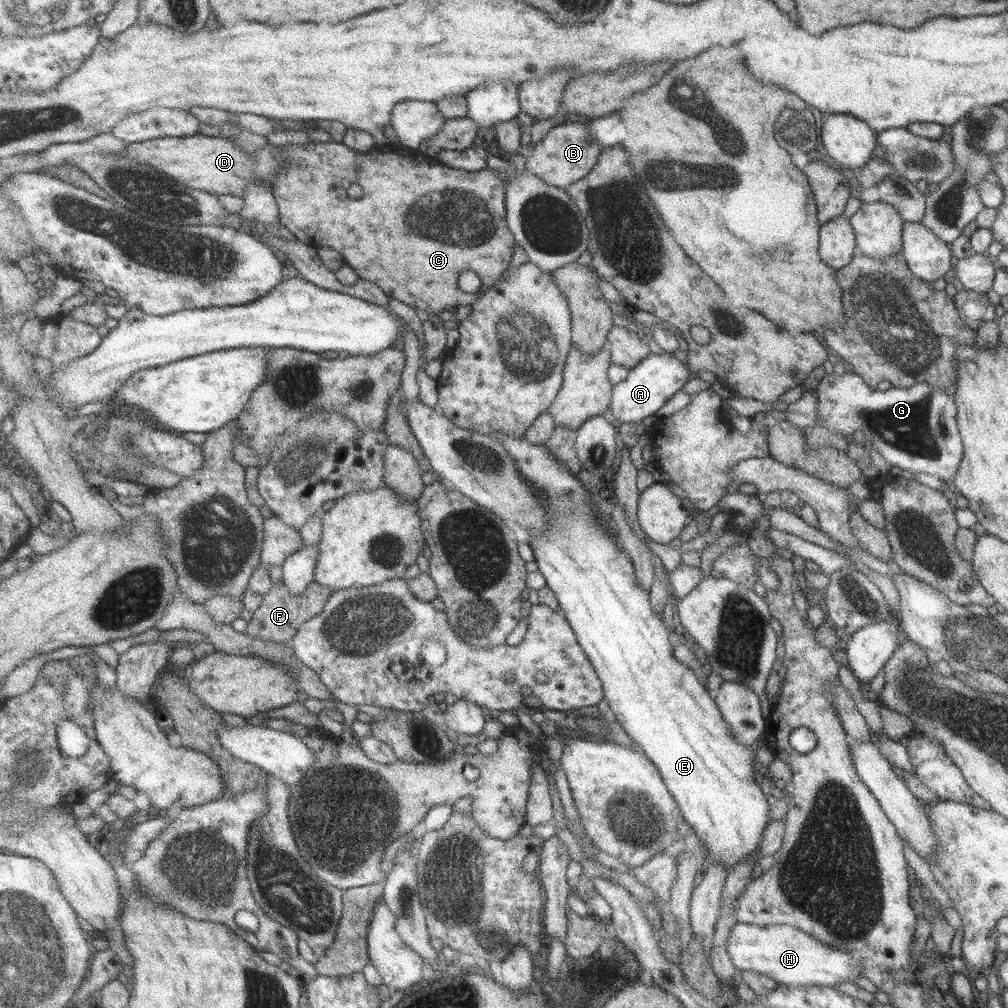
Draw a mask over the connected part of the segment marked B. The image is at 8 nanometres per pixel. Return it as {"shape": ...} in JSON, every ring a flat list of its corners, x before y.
{"shape":[[567,121,559,126,552,128,550,134,534,147,533,155,527,158,526,168,528,171,540,176,546,183,568,189,574,182,587,176,587,173,594,168,598,157,600,156,600,146,590,137,588,133,588,124,586,121]]}

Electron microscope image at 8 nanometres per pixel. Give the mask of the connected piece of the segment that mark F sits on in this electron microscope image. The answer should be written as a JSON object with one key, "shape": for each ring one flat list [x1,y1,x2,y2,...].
{"shape":[[284,580,281,584,275,582,269,589,269,592,262,596,259,608,252,613,252,618,248,622,246,633,249,636,254,636,261,640,290,643,302,624,305,624,315,615,323,612,323,609,333,592,333,589,315,581,313,584,309,584,300,595,294,595,287,584,285,584]]}

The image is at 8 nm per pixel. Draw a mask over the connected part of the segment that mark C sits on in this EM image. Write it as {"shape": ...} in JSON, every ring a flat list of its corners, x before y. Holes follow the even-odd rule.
{"shape":[[343,140,332,142,317,142,307,144,292,144,281,146,280,151,288,158,288,162,278,170,278,180,273,184,274,195,278,199,280,217,282,224,301,242,314,247,331,247,341,252,349,266,353,268,359,278,369,279,376,282,378,286,390,297,401,301,411,308,425,311,428,314,451,311,459,306,472,306,478,302,487,291,498,285,506,274,506,270,512,265,514,254,519,245,510,230,506,219,506,187,499,175,493,169,470,171,462,168,453,168,443,164,437,156,425,154,422,149,411,149,403,144,382,145,371,152,356,152,349,148],[353,184,359,184,365,192,363,198,353,200,349,198,349,188],[465,270,474,271,481,280,481,288,473,294,463,292,459,288,459,276]]}

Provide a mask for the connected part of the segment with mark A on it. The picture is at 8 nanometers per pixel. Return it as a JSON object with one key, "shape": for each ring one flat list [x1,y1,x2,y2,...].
{"shape":[[652,353,651,357,643,358,638,365,629,369,625,380,615,384,609,418,616,418,621,424,641,422,642,418,655,414,675,392,679,392,690,377,687,366,681,364,671,353]]}

